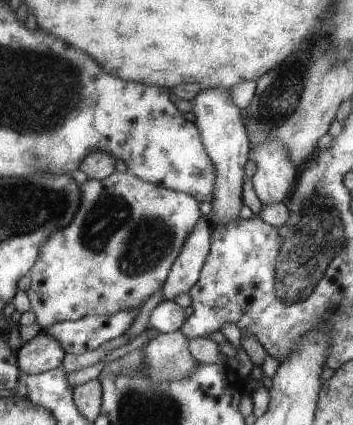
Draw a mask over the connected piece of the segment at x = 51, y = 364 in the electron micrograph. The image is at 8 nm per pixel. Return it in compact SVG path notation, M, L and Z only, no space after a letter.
M43 331L21 349L21 371L24 374L43 374L60 368L69 353L62 342Z

